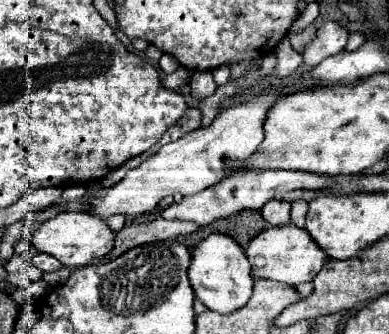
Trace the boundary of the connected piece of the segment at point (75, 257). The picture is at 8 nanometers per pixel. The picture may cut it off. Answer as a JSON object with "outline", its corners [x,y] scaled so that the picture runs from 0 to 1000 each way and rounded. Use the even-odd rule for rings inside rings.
{"outline":[[[154,635],[149,647],[108,665],[87,701],[82,737],[98,754],[144,766],[175,802],[226,796],[247,772],[267,772],[293,731],[293,695],[272,683],[272,665],[226,635]]]}

